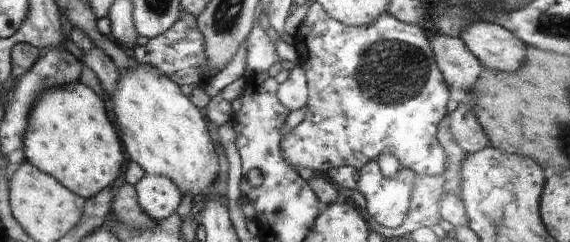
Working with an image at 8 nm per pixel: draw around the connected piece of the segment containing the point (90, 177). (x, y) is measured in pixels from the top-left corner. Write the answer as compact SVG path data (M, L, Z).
M80 80L69 86L46 90L28 114L23 140L25 160L74 194L84 199L96 196L114 183L124 164L120 137L108 116L109 112L109 105L101 96Z

